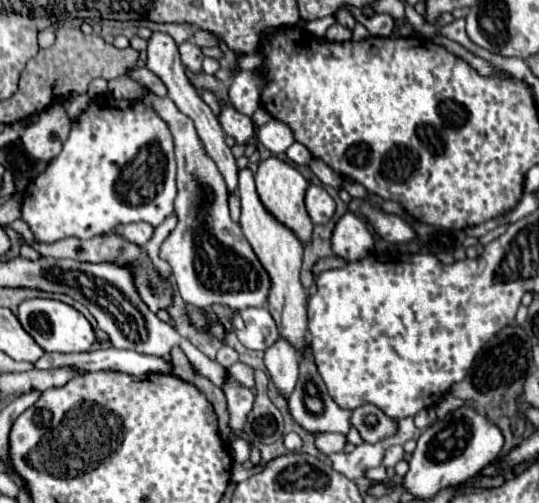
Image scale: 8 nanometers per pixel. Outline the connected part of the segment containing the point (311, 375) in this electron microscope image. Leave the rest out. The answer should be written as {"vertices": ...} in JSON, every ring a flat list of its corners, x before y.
{"vertices":[[306,352,300,358,300,380,296,384,296,390,292,392,292,398,288,400,288,408,290,408,294,422,300,424,310,434,314,434,314,432,348,434,348,430,350,430,350,410,342,410,336,402,332,402,322,378,316,370,316,364,314,364,314,358,310,352]]}

